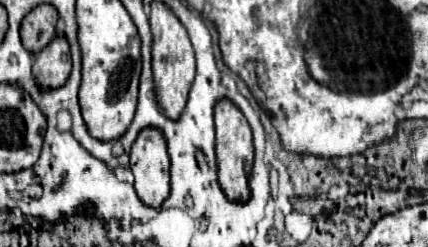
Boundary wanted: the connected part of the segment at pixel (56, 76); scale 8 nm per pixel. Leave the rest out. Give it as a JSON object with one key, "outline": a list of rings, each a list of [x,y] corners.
{"outline":[[[65,38],[53,40],[43,48],[33,62],[33,76],[39,88],[61,88],[71,74],[71,52]]]}

